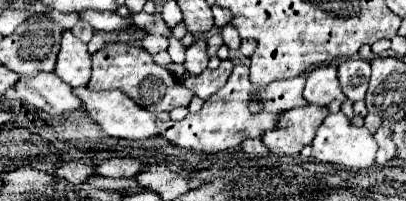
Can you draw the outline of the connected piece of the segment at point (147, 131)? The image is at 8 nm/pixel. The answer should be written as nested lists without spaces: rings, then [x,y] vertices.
[[[76,87],[74,95],[82,101],[82,107],[86,109],[86,113],[102,127],[102,131],[110,137],[122,137],[122,139],[148,139],[158,135],[158,127],[156,121],[168,119],[168,113],[154,113],[148,111],[144,107],[138,107],[136,103],[132,103],[132,99],[128,99],[122,91],[110,89],[110,91],[92,91],[90,87]]]

